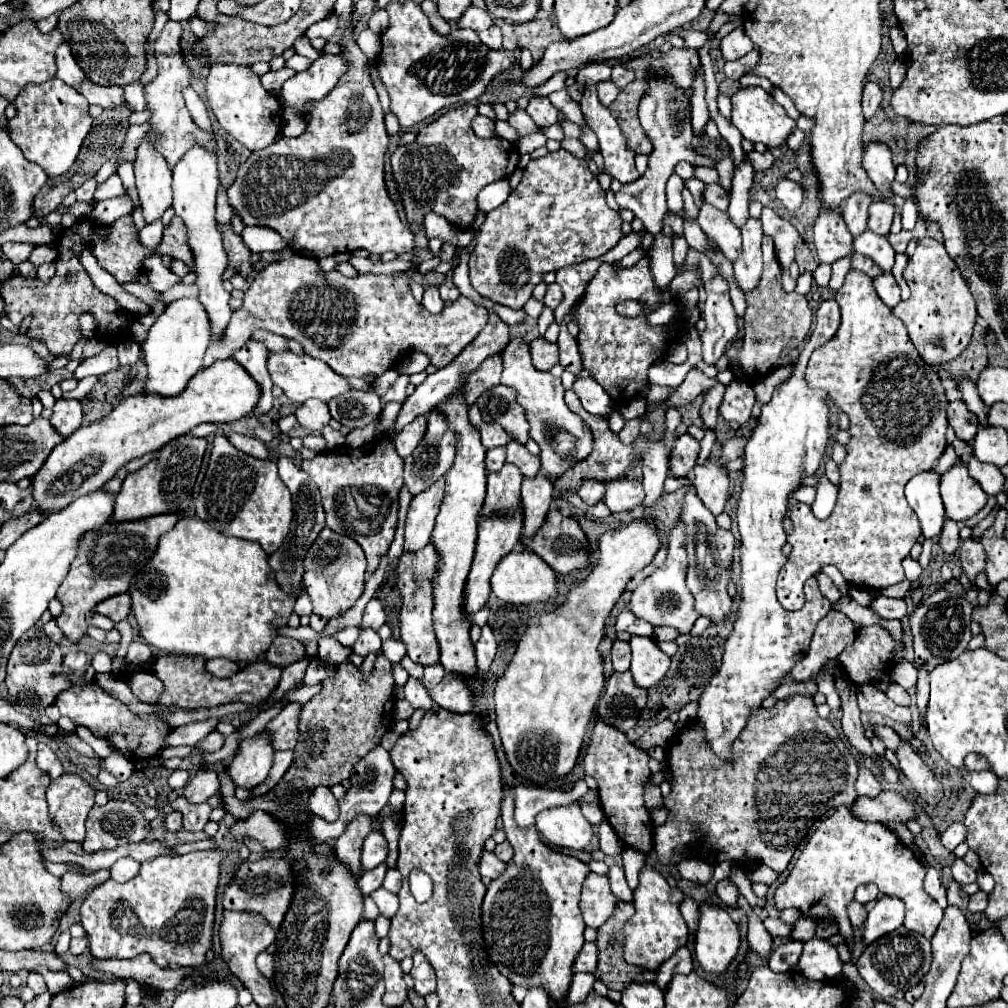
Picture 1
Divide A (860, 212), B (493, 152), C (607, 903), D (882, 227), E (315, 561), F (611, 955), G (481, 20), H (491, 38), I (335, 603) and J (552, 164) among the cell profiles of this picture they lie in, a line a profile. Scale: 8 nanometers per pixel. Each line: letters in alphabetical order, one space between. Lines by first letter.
A
B
C
D
E I
F
G
H
J

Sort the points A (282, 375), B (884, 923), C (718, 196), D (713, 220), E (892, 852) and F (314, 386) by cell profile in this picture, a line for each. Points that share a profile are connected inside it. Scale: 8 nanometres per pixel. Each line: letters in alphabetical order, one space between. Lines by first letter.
A F
B
C
D
E

